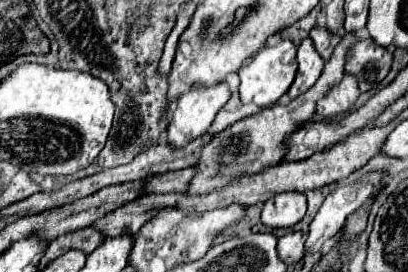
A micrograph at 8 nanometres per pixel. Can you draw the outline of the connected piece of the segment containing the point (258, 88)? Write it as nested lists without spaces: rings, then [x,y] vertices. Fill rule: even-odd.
[[[282,40],[276,46],[264,46],[258,54],[252,56],[250,62],[246,62],[238,74],[240,74],[240,100],[242,104],[256,104],[260,108],[276,104],[292,86],[296,76],[296,46],[290,40]]]

